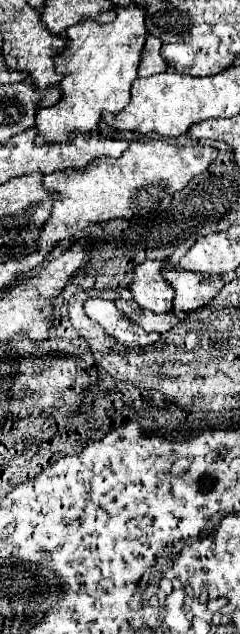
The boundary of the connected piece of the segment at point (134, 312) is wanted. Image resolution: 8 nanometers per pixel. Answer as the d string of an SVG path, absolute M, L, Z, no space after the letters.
M121 302L121 304L125 304L127 316L131 316L147 332L159 332L159 334L163 334L163 332L167 332L167 330L171 330L173 326L179 324L179 318L173 312L153 314L153 312L147 312L147 310L139 308L135 302Z

